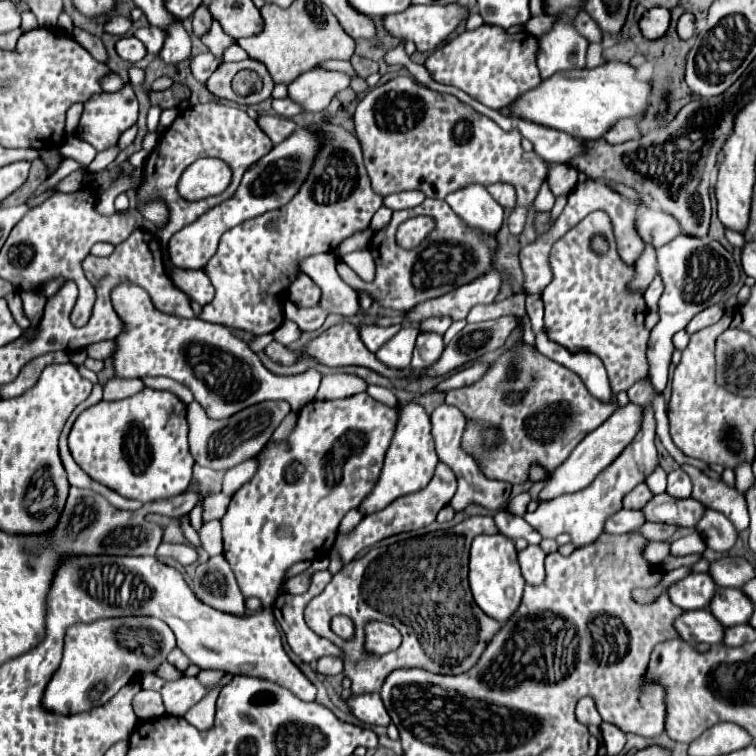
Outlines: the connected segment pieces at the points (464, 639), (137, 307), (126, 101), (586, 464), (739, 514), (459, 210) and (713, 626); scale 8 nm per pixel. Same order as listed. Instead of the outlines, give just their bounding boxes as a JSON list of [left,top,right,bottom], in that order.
[[305,516,501,694],[111,284,321,418],[75,84,137,152],[539,402,645,500],[681,464,749,532],[445,186,503,236],[675,610,727,644]]

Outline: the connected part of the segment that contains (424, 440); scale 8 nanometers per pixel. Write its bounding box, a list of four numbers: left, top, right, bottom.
[359,402,439,514]

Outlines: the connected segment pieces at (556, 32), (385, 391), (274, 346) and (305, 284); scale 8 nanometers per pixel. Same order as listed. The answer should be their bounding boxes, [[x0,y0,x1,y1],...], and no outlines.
[[537,8,589,80],[367,384,397,406],[265,340,297,364],[289,274,321,308]]

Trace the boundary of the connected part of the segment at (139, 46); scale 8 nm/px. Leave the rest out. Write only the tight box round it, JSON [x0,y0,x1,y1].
[115,36,147,64]

